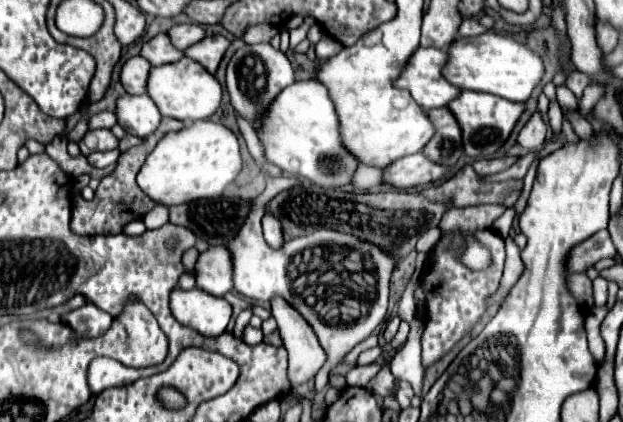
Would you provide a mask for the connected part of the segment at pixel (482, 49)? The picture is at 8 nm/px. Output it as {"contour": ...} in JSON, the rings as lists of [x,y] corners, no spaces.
{"contour":[[[484,32],[478,36],[454,40],[448,46],[448,60],[442,68],[442,76],[460,90],[474,90],[474,92],[488,92],[510,102],[526,102],[540,82],[544,72],[542,60],[524,44],[516,42],[514,38],[500,36],[494,32]]]}

